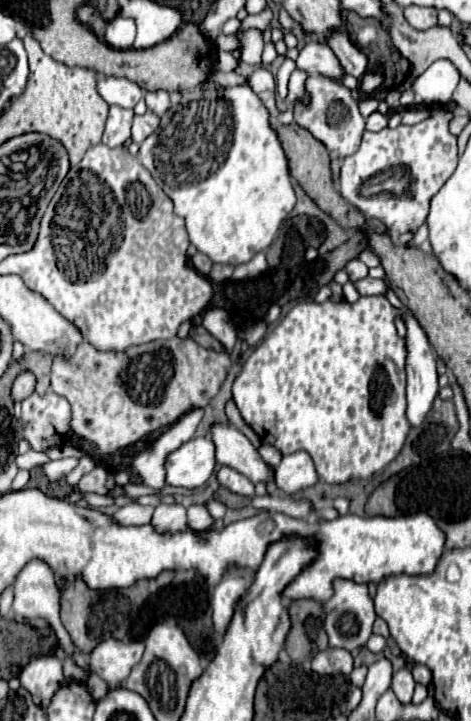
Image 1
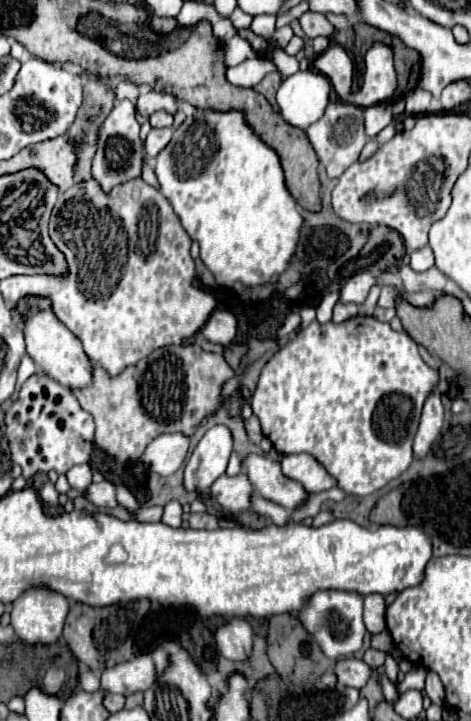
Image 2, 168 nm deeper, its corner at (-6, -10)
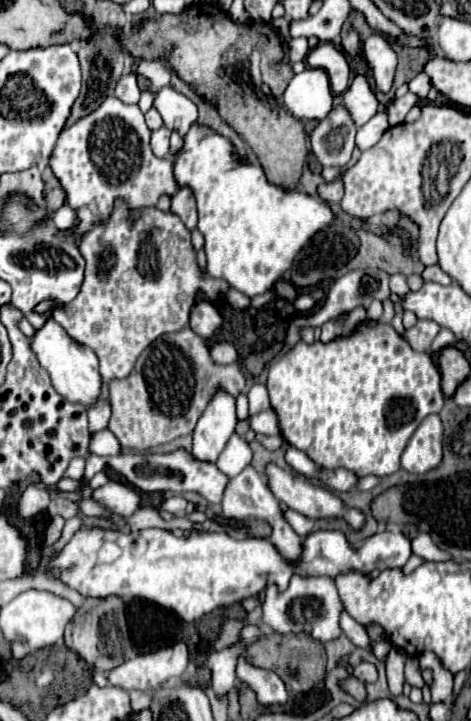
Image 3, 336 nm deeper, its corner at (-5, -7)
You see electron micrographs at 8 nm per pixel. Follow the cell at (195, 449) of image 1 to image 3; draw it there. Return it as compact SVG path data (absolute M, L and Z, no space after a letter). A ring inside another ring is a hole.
M218 389L194 429L192 453L200 461L216 461L236 429L236 399Z

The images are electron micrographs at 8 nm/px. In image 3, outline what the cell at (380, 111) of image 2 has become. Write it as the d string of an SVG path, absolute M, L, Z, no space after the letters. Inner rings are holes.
M360 73L354 75L350 87L342 93L342 97L344 97L344 107L348 109L356 127L362 127L370 117L376 115L378 99L364 75Z

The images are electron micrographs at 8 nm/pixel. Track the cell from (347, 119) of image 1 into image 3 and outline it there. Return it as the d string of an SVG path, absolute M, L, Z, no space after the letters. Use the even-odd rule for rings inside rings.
M336 107L310 135L310 149L322 167L342 167L354 149L356 125L346 107Z

